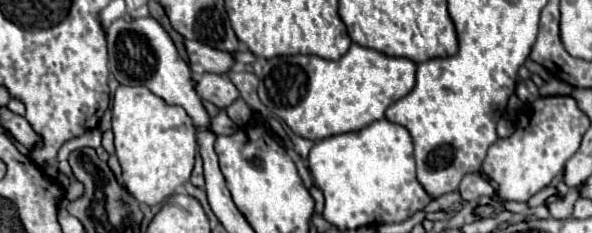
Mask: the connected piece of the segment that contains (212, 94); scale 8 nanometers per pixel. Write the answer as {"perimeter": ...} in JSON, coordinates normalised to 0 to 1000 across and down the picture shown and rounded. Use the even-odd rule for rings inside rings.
{"perimeter":[[[346,313],[333,322],[329,339],[333,339],[333,399],[340,408],[340,425],[356,433],[370,468],[383,468],[390,442],[397,442],[407,416],[404,382],[390,356],[387,330]]]}

